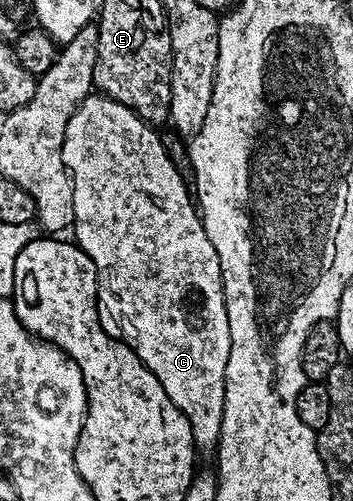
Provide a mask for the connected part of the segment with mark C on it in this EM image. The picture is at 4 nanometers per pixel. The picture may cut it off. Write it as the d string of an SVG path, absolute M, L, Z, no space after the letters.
M91 95L84 98L78 104L77 111L68 119L68 127L64 135L64 147L62 158L66 164L66 170L70 172L72 183L72 203L74 204L74 224L72 226L73 240L79 249L90 256L94 264L94 270L98 273L98 303L99 306L118 324L117 332L121 340L142 361L156 379L164 387L168 399L176 403L176 407L188 419L192 427L192 439L195 450L217 450L222 439L222 420L224 419L224 387L226 386L226 368L228 367L228 355L230 354L230 332L228 331L228 311L224 299L224 287L220 275L220 255L216 255L216 247L212 247L212 239L208 239L208 231L204 231L202 218L195 202L192 200L191 190L182 182L174 161L170 158L168 150L162 146L162 141L154 133L147 122L143 121L134 110L126 103L113 101L105 95Z

